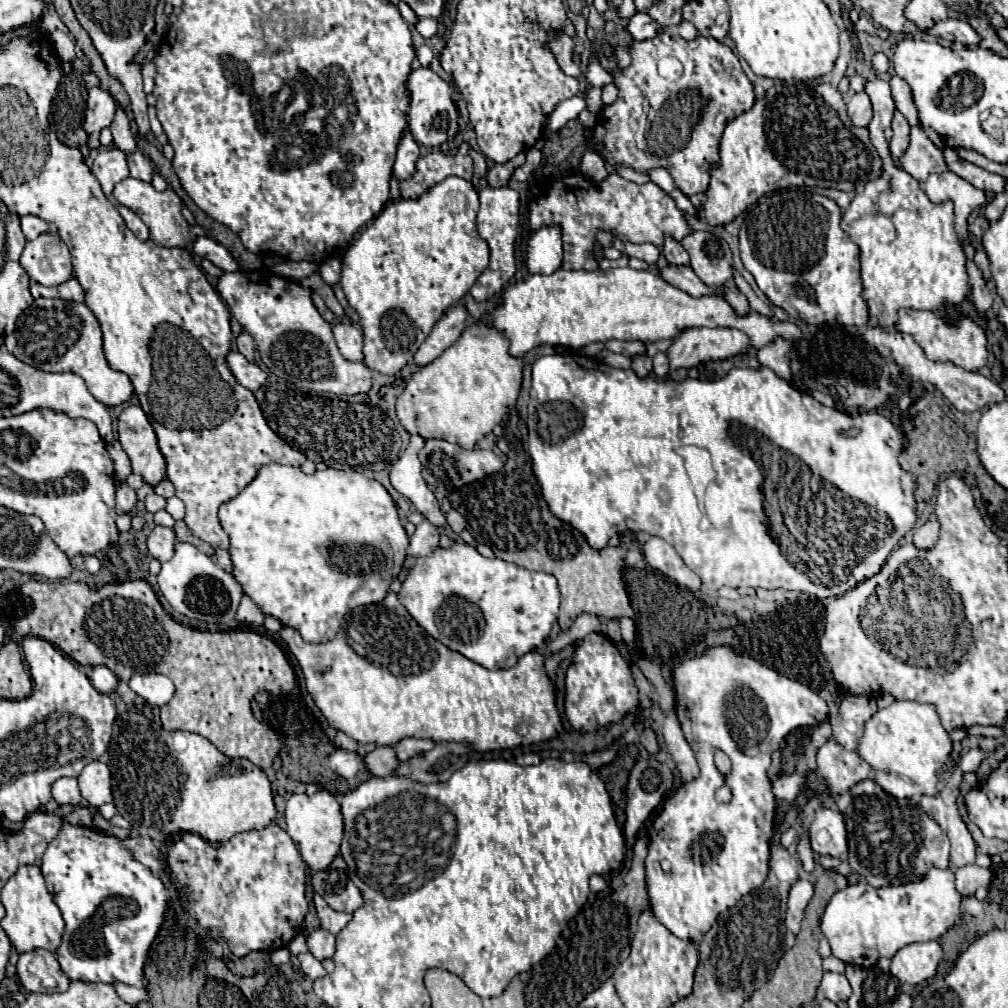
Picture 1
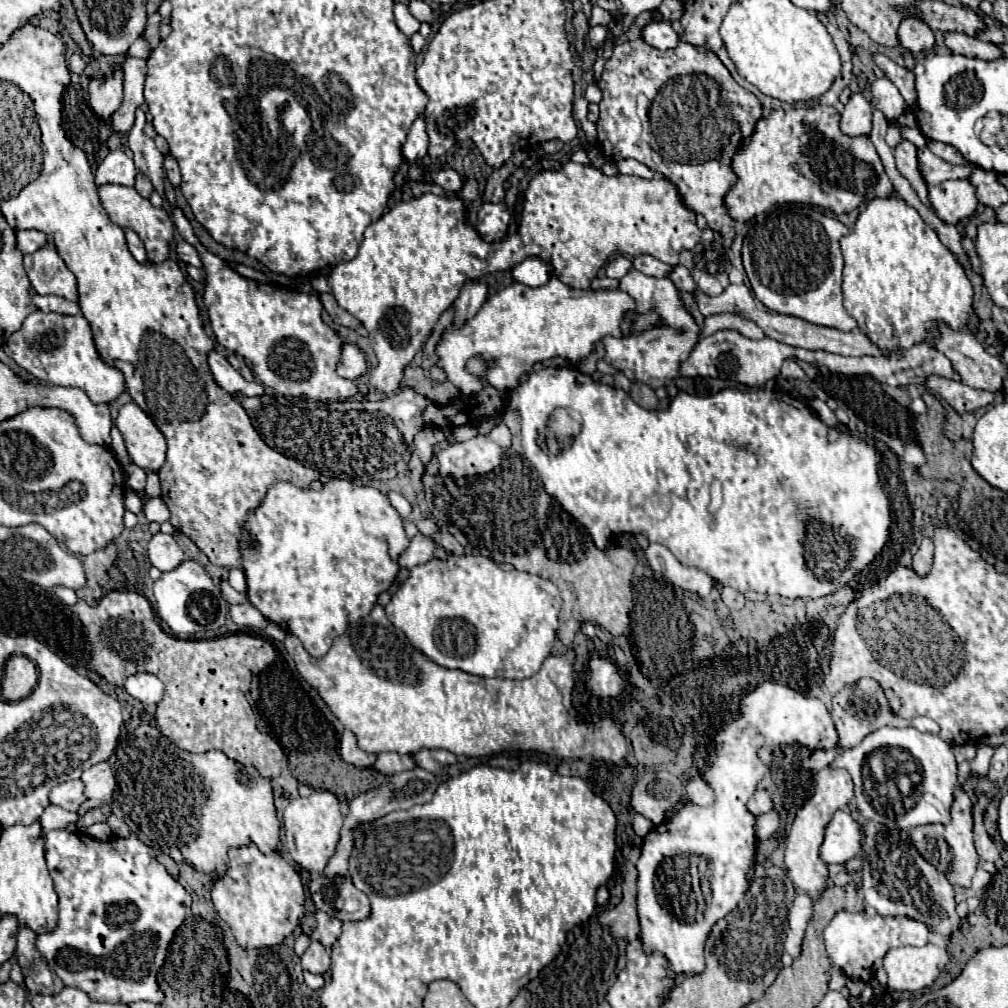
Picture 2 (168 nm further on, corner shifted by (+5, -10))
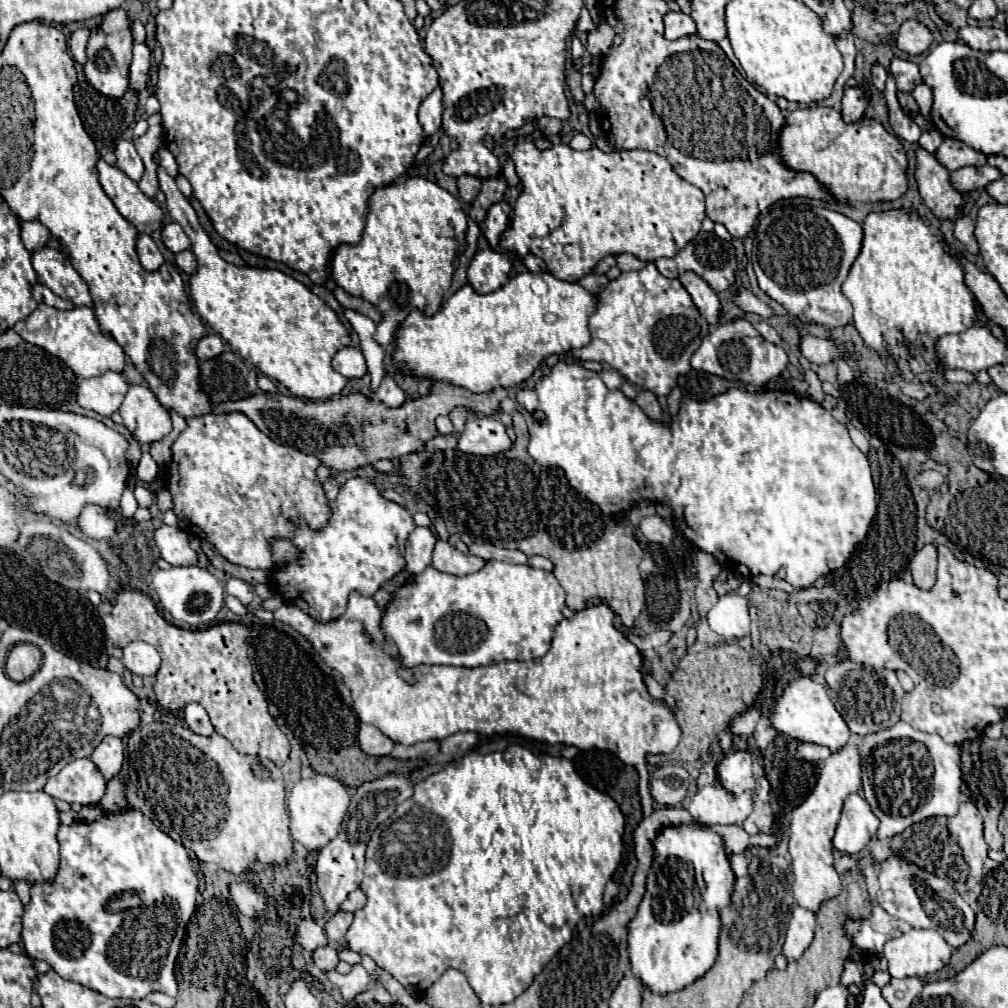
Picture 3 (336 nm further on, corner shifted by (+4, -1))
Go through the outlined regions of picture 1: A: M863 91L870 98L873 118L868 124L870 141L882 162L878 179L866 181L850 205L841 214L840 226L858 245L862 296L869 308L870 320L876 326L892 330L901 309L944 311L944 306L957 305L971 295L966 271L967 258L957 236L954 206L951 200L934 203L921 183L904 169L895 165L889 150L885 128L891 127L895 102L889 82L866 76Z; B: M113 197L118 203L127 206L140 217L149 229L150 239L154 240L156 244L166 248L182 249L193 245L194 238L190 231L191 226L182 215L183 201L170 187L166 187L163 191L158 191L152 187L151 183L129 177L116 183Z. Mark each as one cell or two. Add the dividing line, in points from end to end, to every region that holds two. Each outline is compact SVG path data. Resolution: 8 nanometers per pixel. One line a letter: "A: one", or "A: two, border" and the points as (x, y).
A: one
B: one

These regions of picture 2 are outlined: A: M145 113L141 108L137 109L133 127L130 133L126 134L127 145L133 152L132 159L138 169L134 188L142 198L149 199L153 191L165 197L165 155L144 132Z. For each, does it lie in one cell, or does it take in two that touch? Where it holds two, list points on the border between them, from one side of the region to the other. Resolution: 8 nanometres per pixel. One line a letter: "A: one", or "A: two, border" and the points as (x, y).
A: two, border (138, 171), (150, 181), (154, 190)

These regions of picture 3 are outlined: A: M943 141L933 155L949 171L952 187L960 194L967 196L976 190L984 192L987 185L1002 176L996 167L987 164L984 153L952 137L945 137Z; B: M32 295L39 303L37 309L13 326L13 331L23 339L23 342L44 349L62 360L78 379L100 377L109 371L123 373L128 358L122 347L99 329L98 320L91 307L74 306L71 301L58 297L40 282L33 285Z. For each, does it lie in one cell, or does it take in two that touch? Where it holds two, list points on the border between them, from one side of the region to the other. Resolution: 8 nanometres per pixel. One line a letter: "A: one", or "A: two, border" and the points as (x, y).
A: two, border (987, 164), (961, 166), (949, 172)
B: two, border (39, 304), (45, 303), (62, 309), (75, 306)

